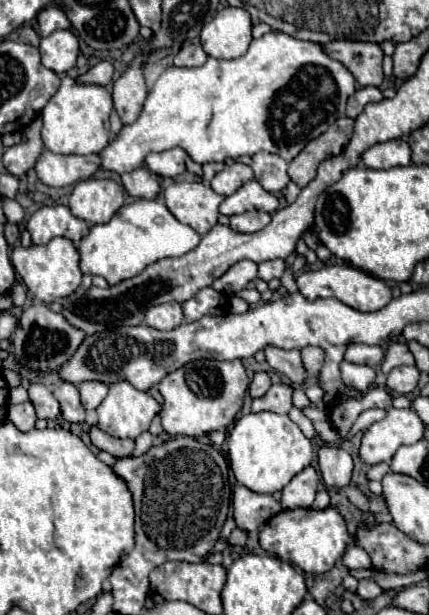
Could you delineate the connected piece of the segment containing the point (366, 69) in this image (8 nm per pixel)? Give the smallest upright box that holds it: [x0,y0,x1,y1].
[323,40,383,86]

